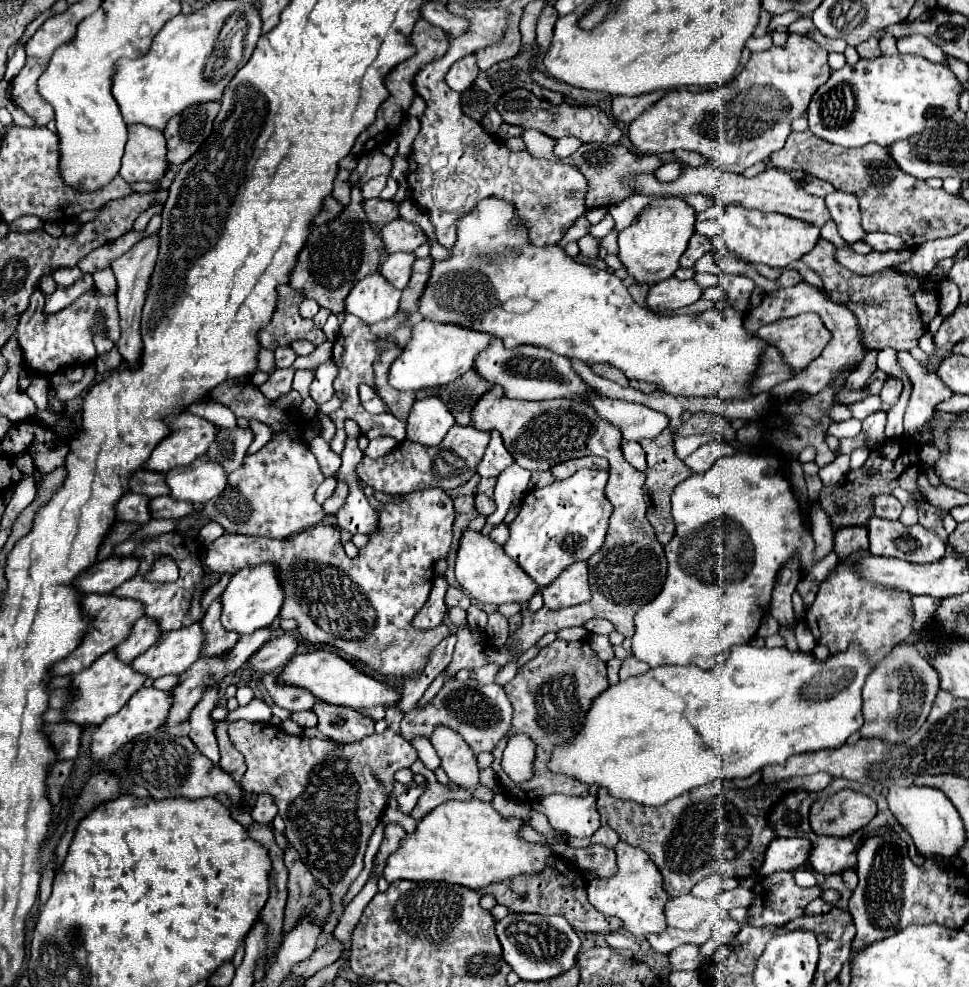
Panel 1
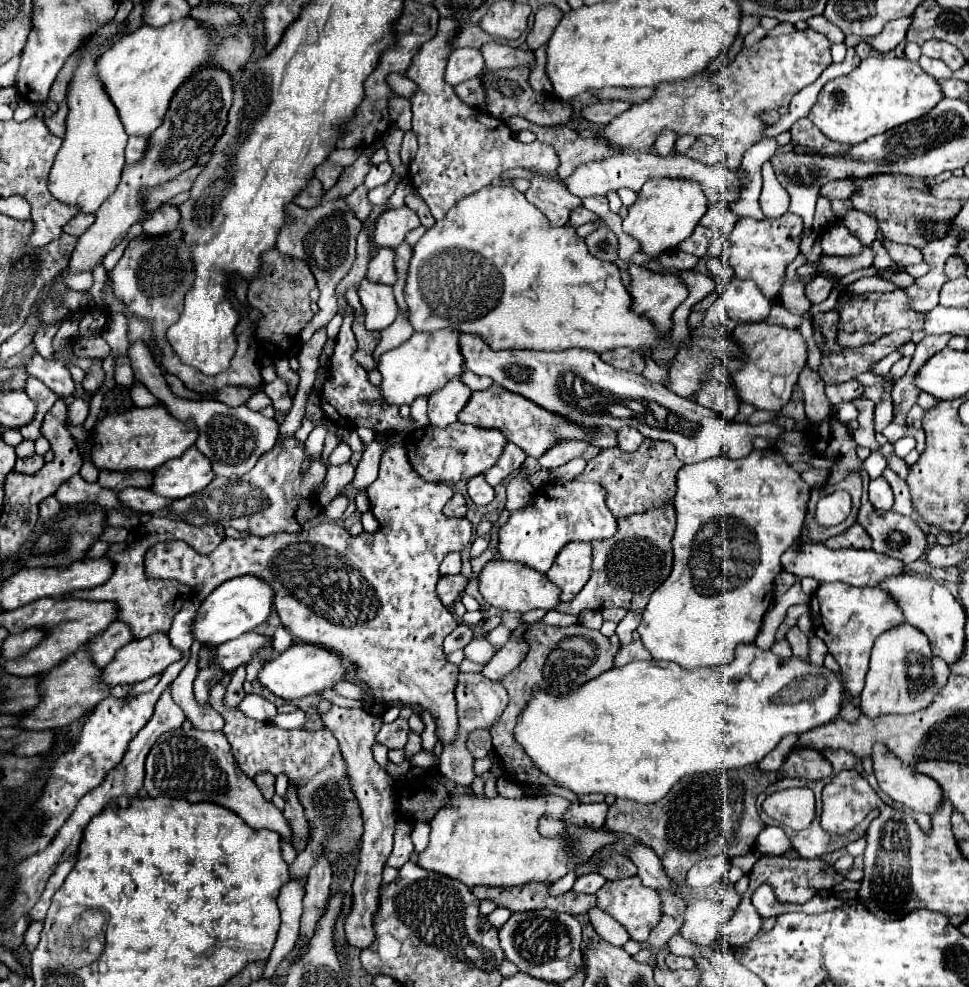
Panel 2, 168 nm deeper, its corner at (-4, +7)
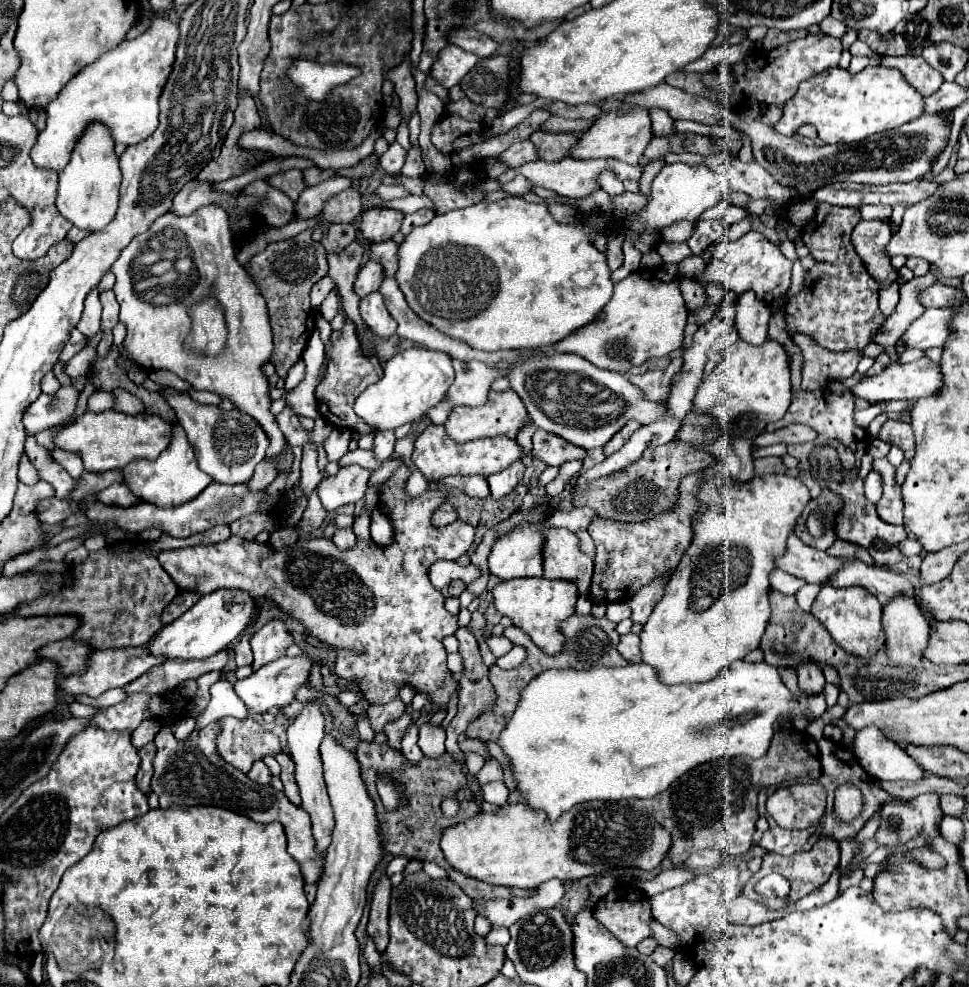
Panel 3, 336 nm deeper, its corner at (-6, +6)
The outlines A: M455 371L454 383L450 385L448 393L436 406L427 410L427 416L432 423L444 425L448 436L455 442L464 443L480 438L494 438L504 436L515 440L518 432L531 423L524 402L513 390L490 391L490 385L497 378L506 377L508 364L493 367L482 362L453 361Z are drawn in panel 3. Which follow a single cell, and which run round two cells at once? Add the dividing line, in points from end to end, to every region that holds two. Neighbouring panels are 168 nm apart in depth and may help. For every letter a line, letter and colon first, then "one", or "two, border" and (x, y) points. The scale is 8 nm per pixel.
A: two, border (489, 390), (483, 403), (476, 406), (458, 405), (442, 424)

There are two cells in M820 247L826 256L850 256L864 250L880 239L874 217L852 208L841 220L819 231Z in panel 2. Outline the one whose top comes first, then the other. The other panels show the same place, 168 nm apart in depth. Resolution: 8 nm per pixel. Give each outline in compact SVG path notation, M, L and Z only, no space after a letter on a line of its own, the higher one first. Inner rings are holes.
M852 208L841 220L846 225L848 231L858 238L858 241L861 241L863 246L870 246L873 241L880 239L876 219L871 217L871 215L863 213L863 211Z
M842 220L822 228L819 238L822 254L826 256L850 256L864 250L861 241L848 231Z

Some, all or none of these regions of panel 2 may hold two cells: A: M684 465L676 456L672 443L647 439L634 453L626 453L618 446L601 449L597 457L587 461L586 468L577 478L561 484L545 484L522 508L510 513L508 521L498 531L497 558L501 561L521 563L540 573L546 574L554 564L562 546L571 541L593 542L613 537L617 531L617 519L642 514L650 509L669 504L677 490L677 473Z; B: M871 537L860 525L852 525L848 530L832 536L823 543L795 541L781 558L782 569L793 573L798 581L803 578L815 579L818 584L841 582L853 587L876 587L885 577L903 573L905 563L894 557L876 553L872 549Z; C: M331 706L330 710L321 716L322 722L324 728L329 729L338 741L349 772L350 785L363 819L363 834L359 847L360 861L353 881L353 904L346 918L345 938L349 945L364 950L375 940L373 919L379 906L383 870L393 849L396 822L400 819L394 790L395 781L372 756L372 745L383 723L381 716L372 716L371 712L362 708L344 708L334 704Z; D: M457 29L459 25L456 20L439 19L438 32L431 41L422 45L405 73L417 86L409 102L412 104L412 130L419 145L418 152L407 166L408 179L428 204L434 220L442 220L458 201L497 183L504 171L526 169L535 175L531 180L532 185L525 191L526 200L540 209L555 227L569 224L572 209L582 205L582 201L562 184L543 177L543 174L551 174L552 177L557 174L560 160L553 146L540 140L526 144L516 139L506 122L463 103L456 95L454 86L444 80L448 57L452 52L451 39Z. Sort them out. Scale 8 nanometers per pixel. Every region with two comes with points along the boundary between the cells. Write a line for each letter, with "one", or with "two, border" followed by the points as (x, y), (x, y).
A: two, border (577, 477), (582, 481), (596, 482), (605, 490), (605, 505), (616, 520)
B: two, border (822, 544), (832, 549), (870, 549)
C: one
D: one

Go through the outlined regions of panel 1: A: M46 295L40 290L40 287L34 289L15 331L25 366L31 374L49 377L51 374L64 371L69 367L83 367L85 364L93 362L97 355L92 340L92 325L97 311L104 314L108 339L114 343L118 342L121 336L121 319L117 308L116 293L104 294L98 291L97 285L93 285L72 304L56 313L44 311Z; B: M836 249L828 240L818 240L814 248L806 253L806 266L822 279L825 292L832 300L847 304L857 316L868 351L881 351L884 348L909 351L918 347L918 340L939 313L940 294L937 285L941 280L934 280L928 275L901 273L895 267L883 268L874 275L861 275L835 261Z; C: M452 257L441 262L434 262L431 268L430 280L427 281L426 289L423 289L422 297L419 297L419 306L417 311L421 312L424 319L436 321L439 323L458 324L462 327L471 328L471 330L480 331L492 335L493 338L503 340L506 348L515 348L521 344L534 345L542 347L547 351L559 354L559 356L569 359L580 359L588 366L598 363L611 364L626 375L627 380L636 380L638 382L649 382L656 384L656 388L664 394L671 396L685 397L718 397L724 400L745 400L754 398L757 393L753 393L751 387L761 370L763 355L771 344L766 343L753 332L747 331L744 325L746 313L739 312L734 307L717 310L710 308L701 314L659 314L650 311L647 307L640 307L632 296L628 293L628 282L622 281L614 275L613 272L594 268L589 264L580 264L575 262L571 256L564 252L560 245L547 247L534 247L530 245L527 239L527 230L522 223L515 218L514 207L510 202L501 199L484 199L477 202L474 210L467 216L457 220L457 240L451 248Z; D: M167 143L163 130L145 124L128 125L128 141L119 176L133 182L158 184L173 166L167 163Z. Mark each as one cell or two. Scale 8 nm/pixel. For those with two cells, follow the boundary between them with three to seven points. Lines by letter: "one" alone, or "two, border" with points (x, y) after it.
A: one
B: one
C: one
D: one

